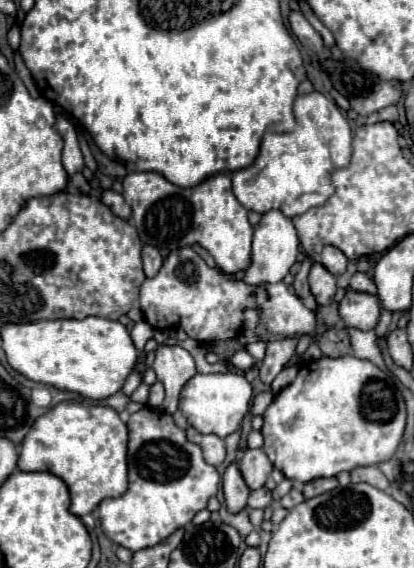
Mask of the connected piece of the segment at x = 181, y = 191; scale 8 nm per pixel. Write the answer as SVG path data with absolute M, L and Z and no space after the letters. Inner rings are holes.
M132 172L124 178L124 200L132 208L132 224L142 240L142 244L150 244L158 250L174 252L180 250L182 246L194 246L200 244L202 248L208 250L208 254L214 258L216 266L228 274L238 274L240 270L246 270L250 266L250 242L252 242L252 226L248 224L248 210L236 200L232 192L232 182L230 176L220 172L198 186L192 188L180 188L170 184L162 174L156 172Z

